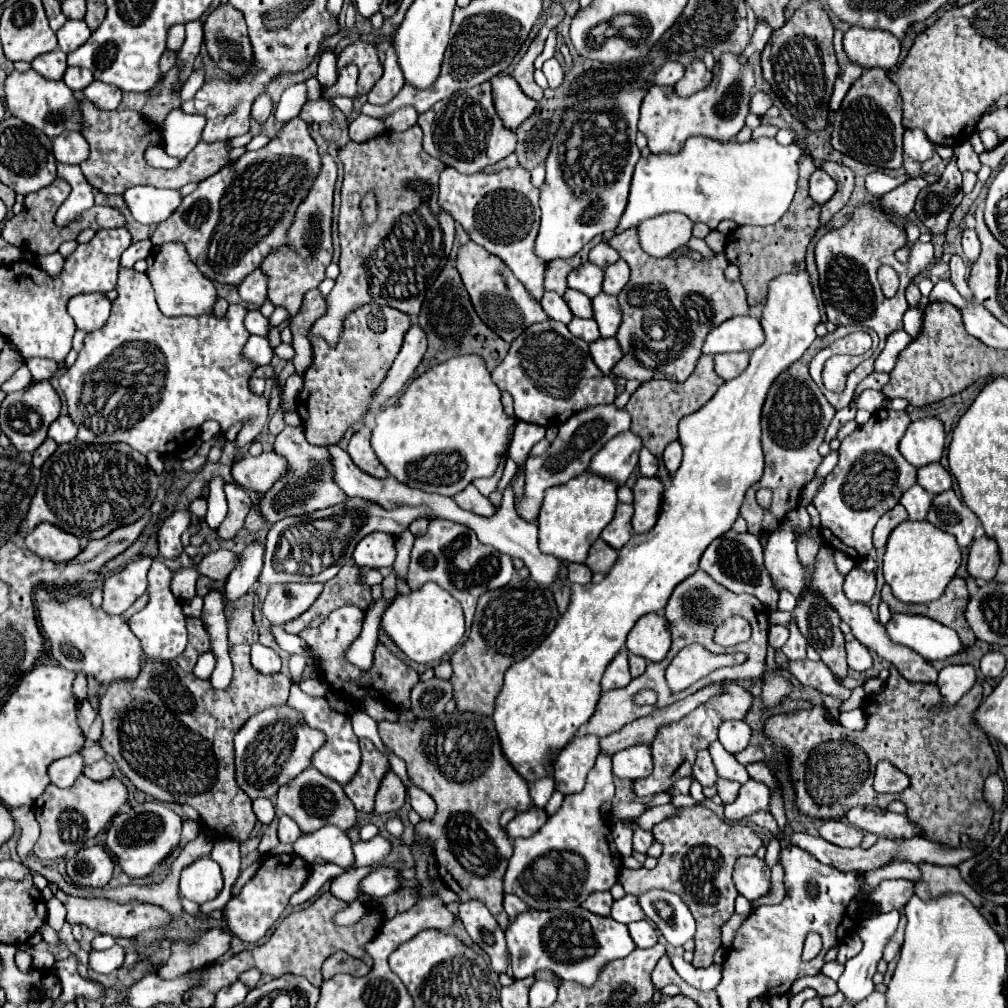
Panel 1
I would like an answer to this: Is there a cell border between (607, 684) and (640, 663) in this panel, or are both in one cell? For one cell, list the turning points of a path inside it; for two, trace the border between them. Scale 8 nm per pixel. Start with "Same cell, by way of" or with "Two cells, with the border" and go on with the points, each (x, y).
Two cells, with the border (629, 653), (629, 669), (633, 679)

